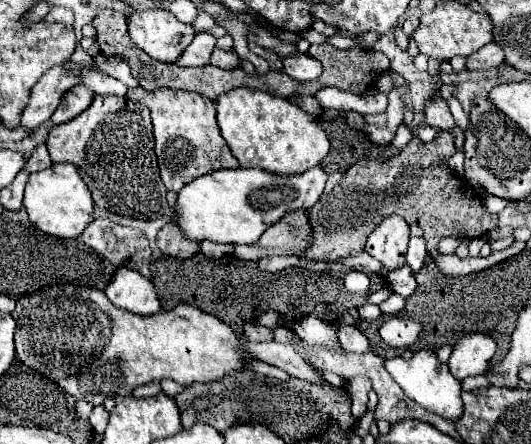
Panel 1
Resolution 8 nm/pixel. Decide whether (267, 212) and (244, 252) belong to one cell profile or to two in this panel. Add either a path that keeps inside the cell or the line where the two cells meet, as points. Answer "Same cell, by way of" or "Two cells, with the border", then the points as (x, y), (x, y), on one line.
Two cells, with the border (234, 245), (256, 242), (273, 224), (279, 222), (289, 212), (297, 210), (307, 211)

